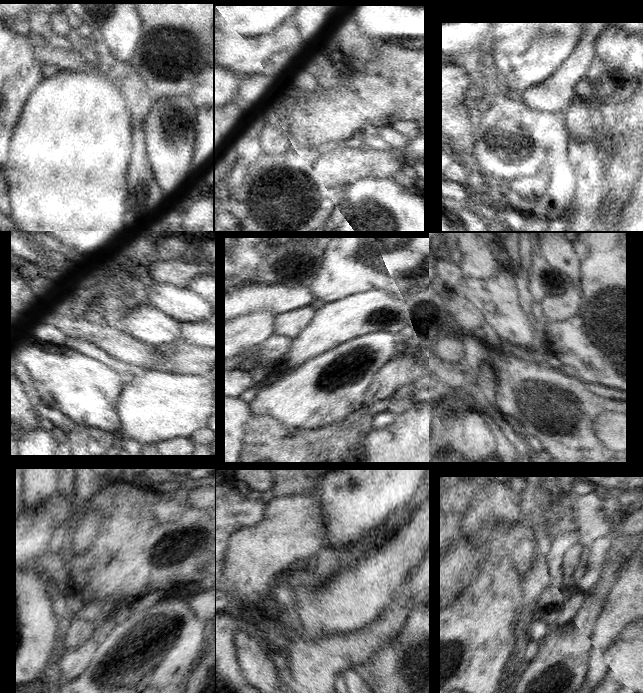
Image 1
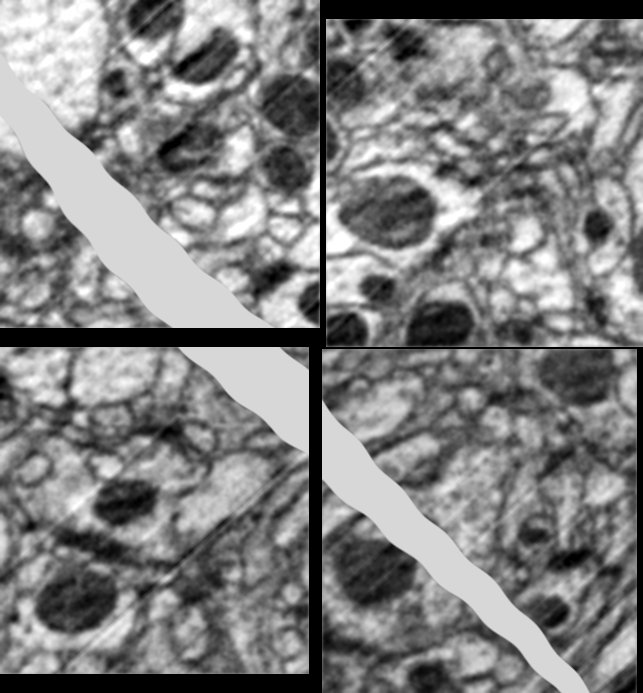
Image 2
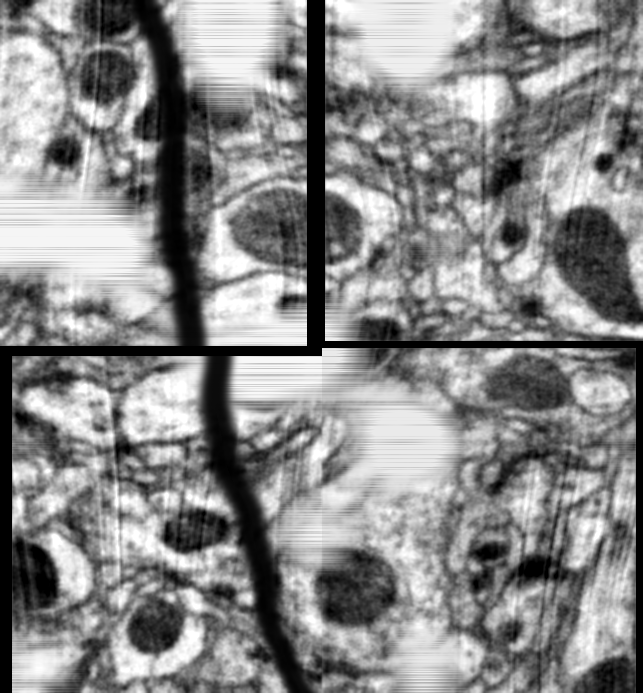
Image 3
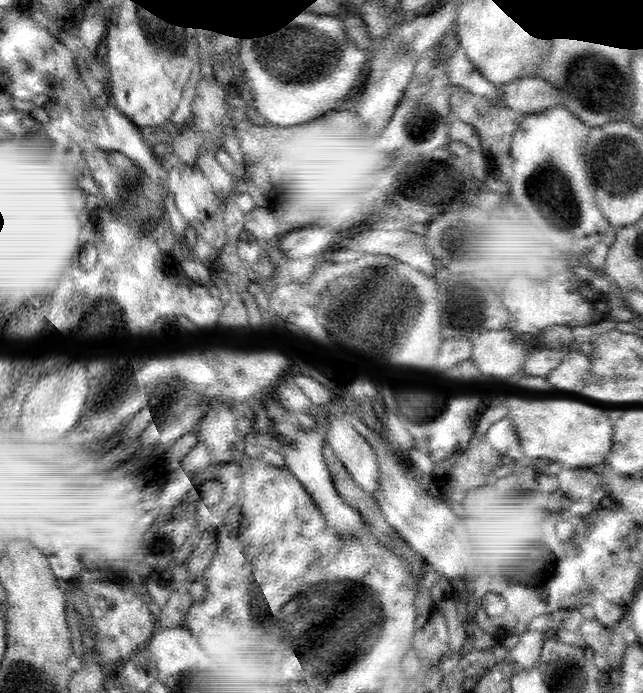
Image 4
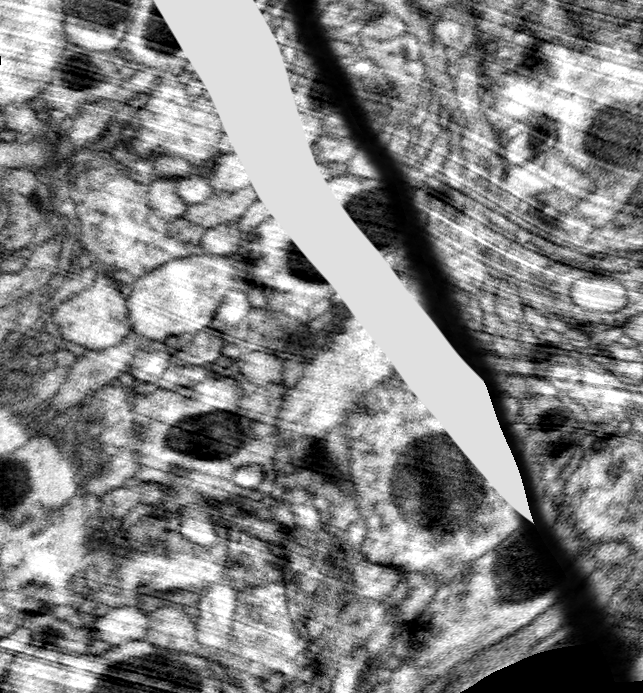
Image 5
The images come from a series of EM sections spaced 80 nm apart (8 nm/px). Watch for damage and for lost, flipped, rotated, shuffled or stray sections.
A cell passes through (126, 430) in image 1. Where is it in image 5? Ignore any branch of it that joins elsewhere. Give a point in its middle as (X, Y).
(183, 296)

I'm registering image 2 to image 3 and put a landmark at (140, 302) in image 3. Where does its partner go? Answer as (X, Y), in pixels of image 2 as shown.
(184, 235)

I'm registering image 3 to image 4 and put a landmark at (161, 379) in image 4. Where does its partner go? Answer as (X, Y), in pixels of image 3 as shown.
(528, 363)

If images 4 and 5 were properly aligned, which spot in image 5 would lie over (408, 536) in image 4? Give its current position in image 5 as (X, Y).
(366, 394)

